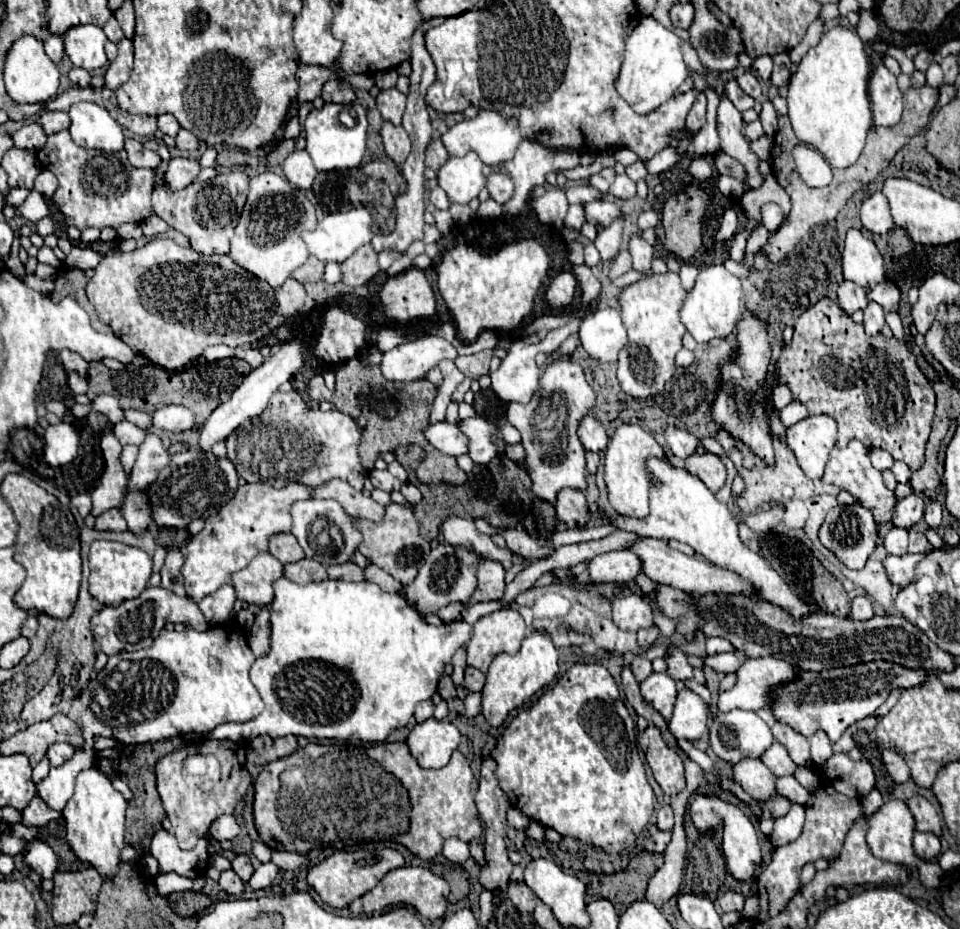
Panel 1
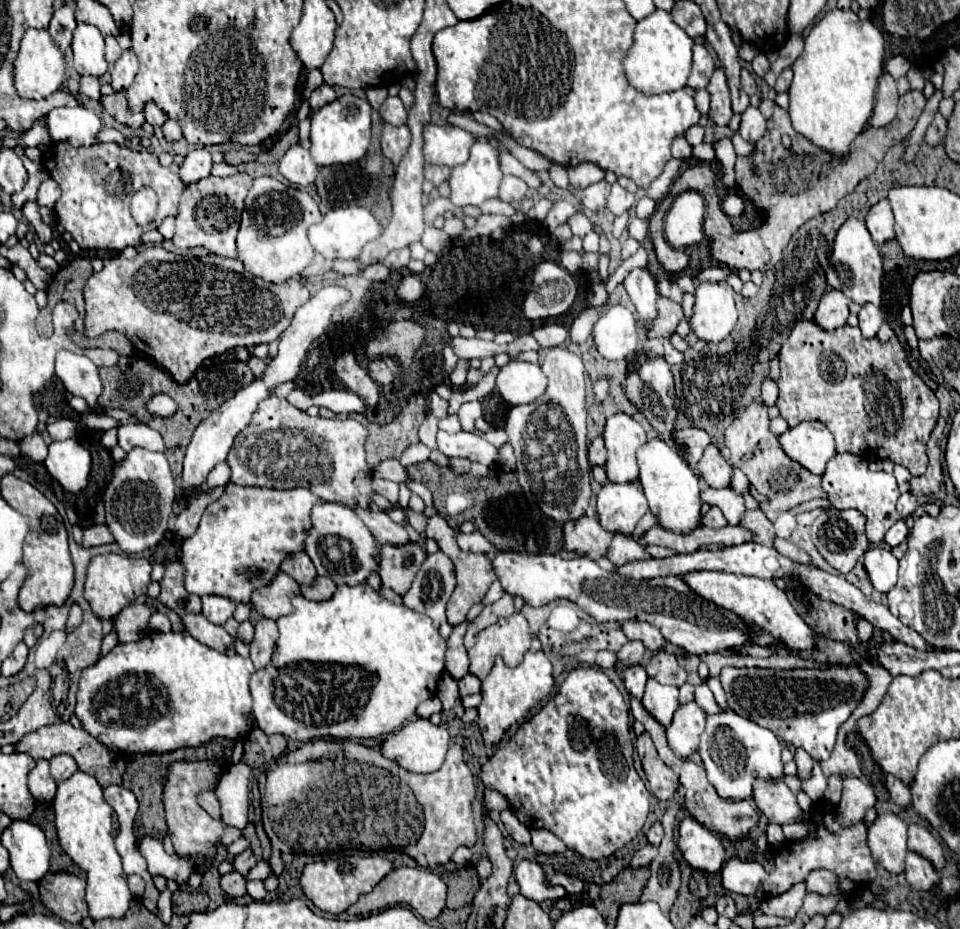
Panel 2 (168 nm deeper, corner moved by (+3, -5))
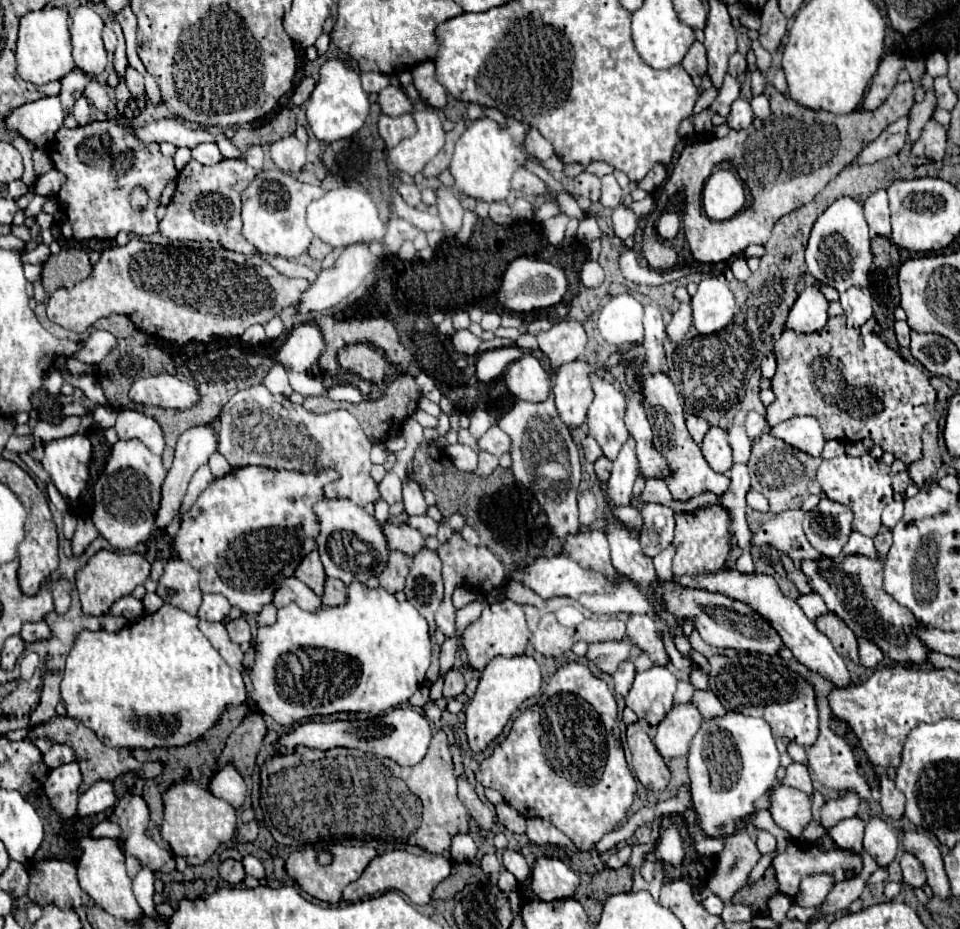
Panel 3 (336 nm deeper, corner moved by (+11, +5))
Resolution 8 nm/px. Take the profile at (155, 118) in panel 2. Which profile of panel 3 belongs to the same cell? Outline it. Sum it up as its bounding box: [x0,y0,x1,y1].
[126,67,144,99]

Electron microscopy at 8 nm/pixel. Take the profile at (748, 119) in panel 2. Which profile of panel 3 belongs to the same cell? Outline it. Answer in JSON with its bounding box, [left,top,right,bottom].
[728,99,754,129]

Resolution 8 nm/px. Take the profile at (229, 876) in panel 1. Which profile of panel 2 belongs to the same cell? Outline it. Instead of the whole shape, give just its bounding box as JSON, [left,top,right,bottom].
[220,871,246,897]

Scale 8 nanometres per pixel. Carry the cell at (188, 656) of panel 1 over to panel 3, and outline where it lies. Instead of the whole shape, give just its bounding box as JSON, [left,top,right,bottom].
[62,603,246,747]

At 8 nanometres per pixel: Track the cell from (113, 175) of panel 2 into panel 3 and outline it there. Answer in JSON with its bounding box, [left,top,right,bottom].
[48,119,178,241]

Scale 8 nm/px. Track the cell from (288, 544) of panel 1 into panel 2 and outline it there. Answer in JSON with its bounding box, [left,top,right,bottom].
[282,551,318,585]

